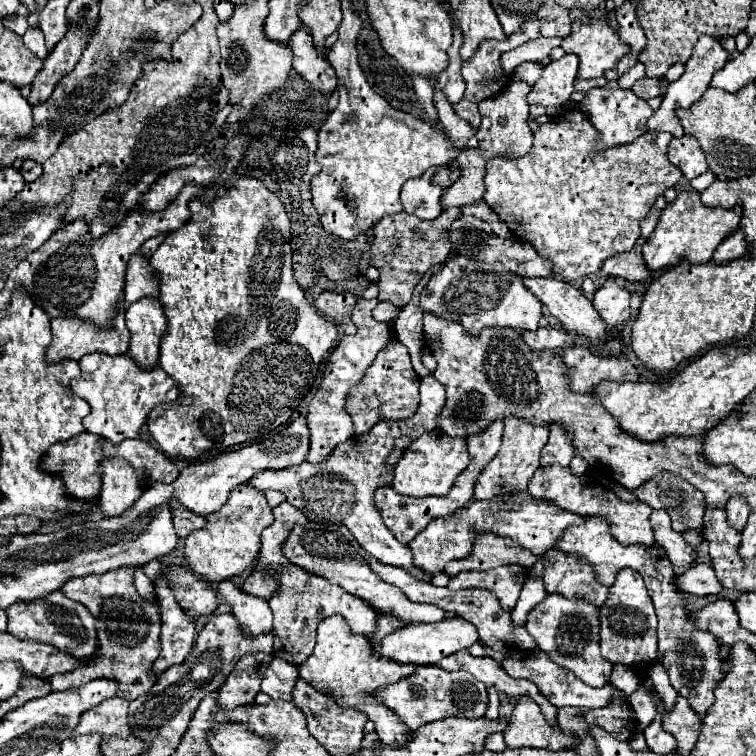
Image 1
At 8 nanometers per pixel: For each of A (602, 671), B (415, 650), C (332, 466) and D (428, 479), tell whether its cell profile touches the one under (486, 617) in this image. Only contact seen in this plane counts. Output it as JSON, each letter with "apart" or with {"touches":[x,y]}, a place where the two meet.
{"A":{"touches":[531,635]},"B":{"touches":[472,624]},"C":{"touches":[397,567]},"D":"apart"}

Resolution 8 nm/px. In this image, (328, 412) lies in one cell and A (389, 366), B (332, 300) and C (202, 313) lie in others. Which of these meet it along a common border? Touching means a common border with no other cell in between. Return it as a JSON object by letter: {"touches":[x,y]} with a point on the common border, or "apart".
{"A":{"touches":[358,383]},"B":{"touches":[352,321]},"C":{"touches":[330,350]}}

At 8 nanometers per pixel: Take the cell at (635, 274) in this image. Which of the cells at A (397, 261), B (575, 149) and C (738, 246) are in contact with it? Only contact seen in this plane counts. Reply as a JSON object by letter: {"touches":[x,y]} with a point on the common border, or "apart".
{"A":"apart","B":{"touches":[617,254]},"C":"apart"}

